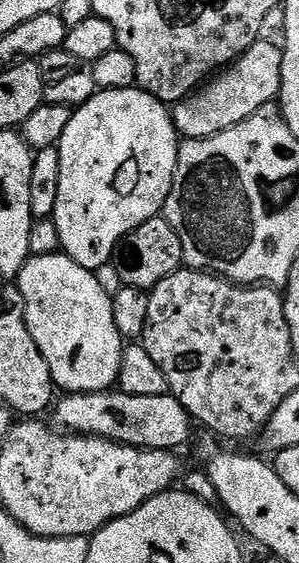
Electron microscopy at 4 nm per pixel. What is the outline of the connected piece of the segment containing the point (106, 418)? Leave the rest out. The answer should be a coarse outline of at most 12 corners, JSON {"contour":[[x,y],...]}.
{"contour":[[68,393],[54,424],[179,451],[191,416],[170,395]]}

